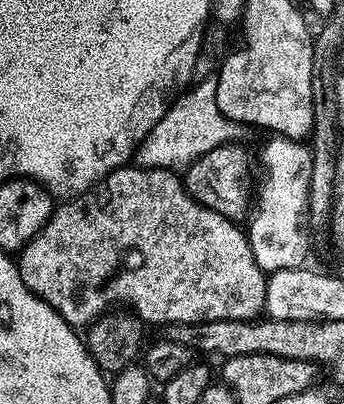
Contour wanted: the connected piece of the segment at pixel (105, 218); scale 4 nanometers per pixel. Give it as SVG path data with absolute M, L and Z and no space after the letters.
M129 164L118 170L110 171L101 182L97 182L85 194L61 201L55 207L48 222L28 241L28 245L19 255L20 275L26 288L30 288L30 292L34 292L46 304L54 307L73 328L81 328L80 326L84 325L87 327L89 324L95 323L99 319L96 317L107 308L110 302L116 302L120 299L124 302L130 302L142 321L153 322L154 325L161 326L161 328L173 322L178 324L194 324L210 320L251 322L259 319L265 313L264 301L266 300L268 280L266 271L254 260L254 252L248 243L247 233L241 227L239 230L236 226L239 225L233 219L223 218L217 210L211 210L208 206L195 202L188 195L188 190L185 188L179 173L171 170L149 170L139 164Z

